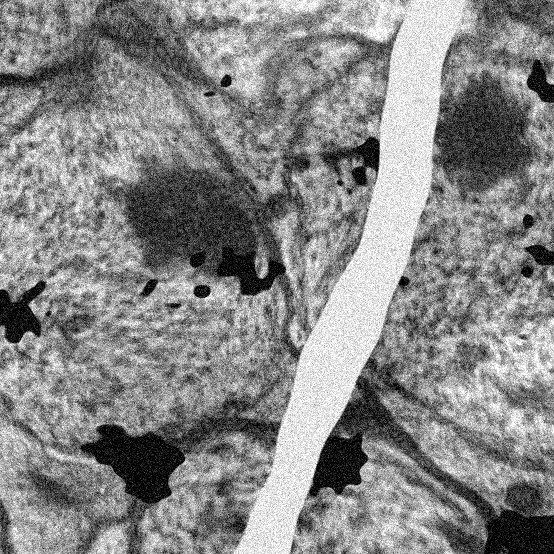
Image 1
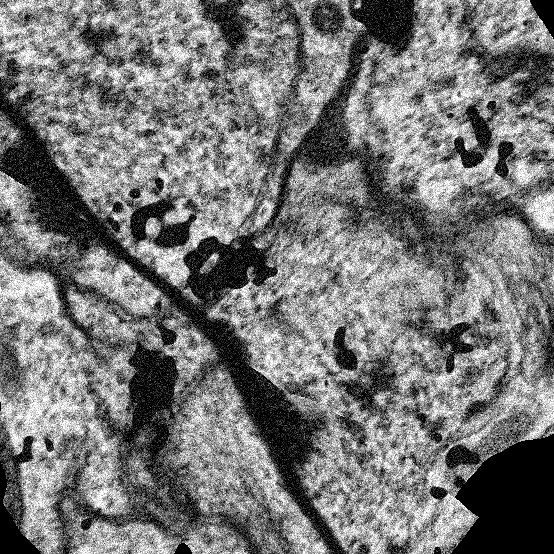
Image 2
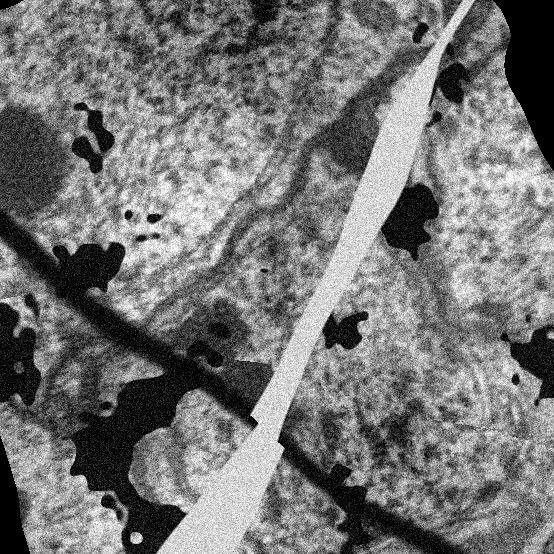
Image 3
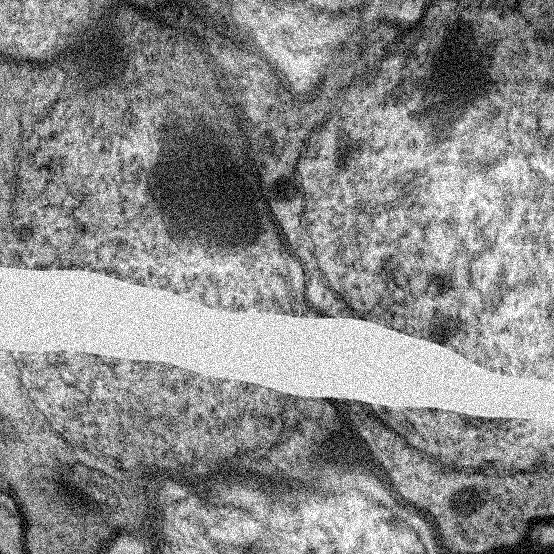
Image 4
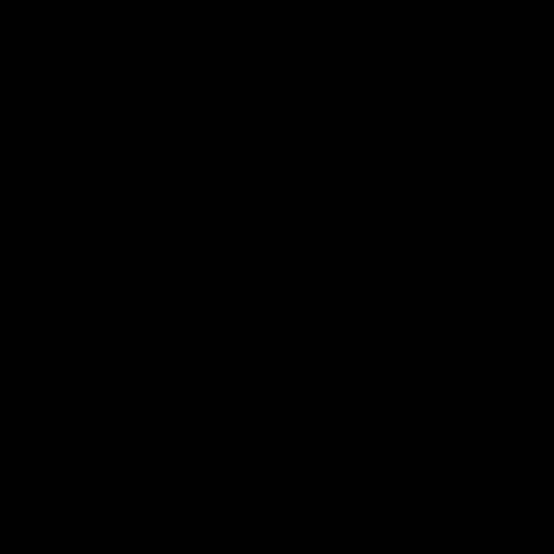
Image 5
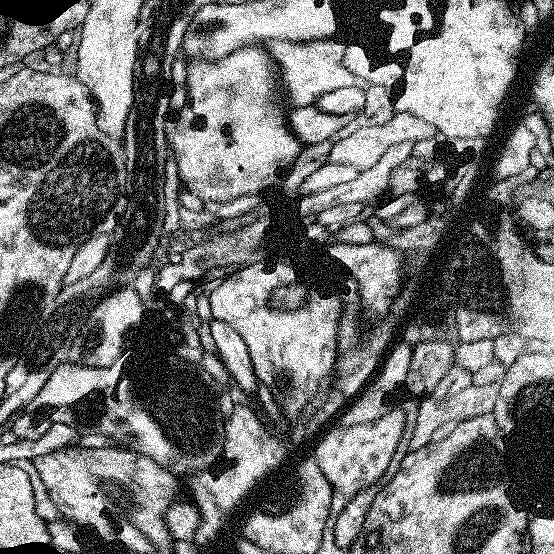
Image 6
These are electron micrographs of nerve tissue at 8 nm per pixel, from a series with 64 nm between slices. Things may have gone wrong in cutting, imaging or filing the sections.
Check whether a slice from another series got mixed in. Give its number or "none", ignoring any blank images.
6

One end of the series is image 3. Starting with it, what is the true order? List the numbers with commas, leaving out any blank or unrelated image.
3, 2, 1, 4

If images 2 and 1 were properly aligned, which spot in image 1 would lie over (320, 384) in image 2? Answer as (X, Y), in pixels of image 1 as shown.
(119, 302)

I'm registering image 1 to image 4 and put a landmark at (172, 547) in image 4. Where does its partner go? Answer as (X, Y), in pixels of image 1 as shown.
(152, 509)

